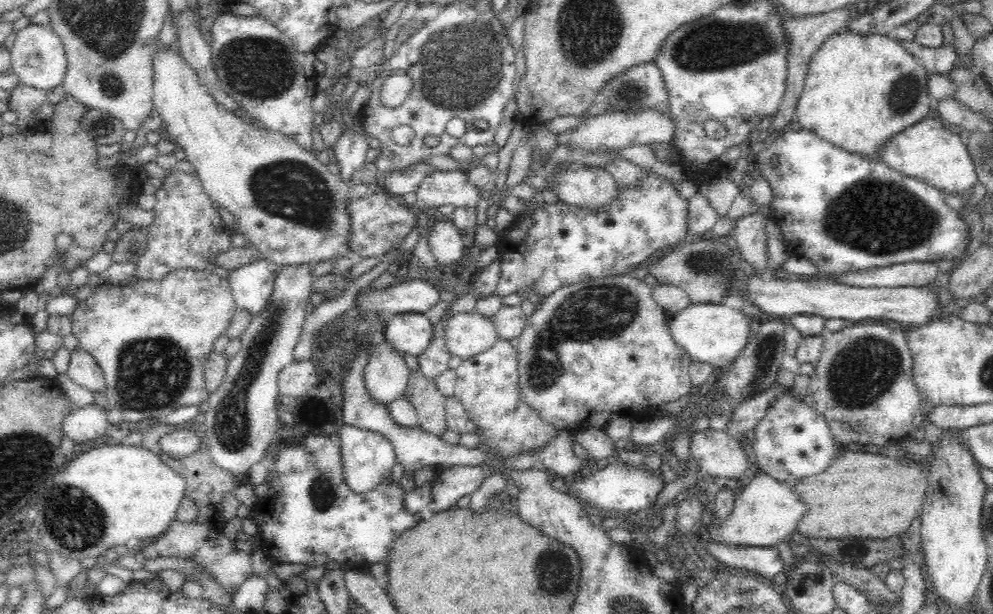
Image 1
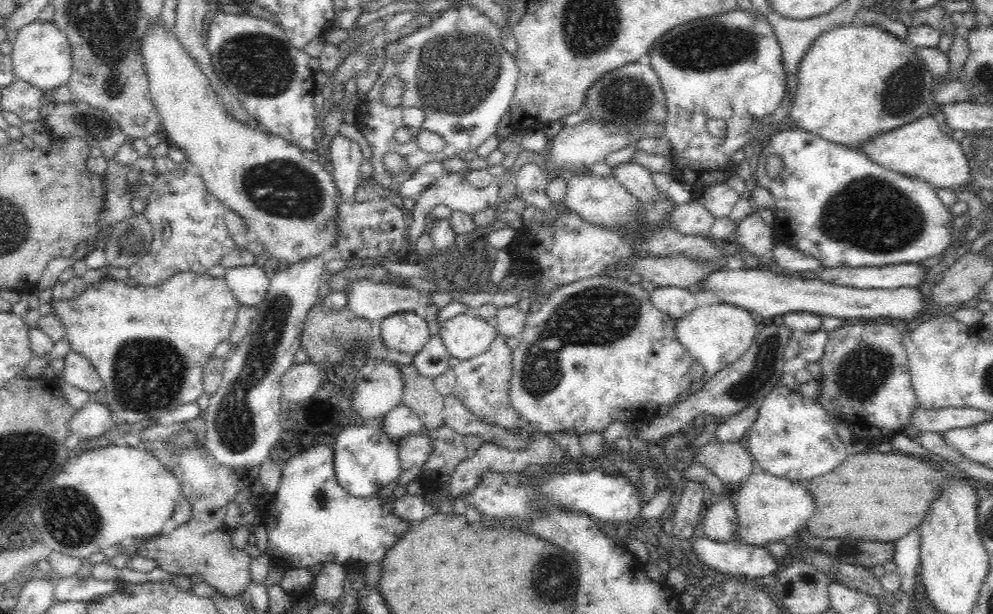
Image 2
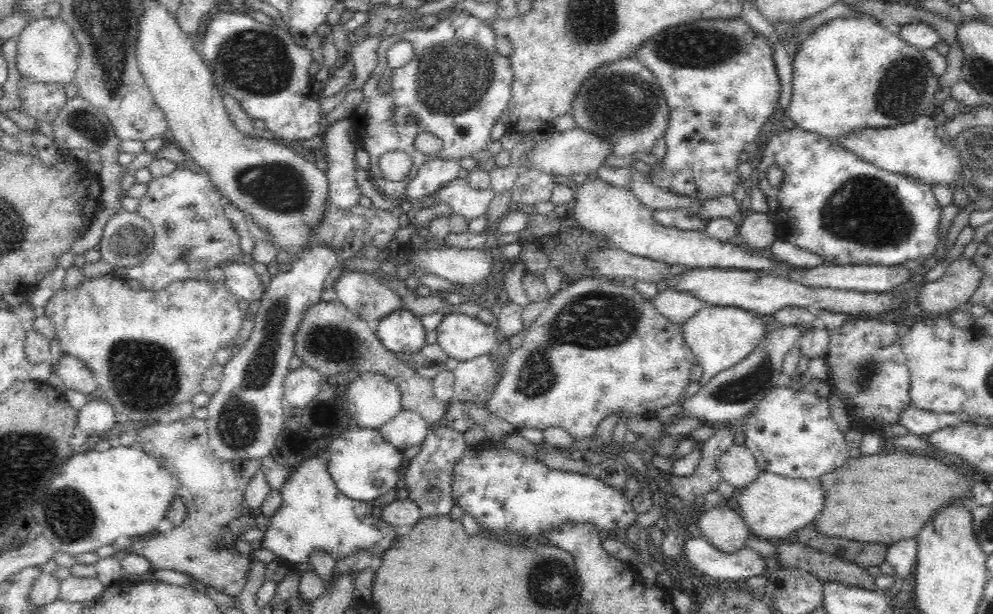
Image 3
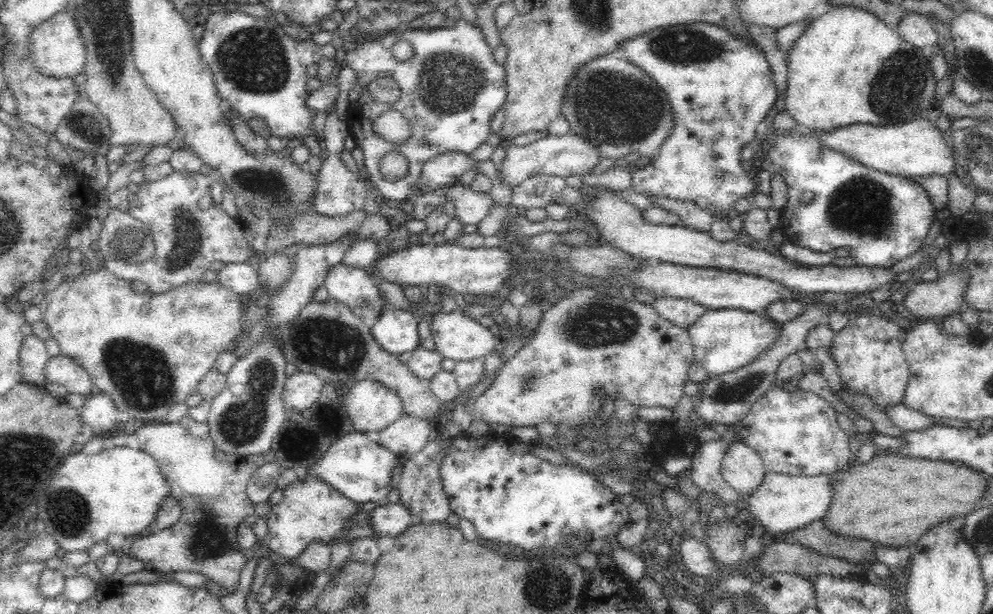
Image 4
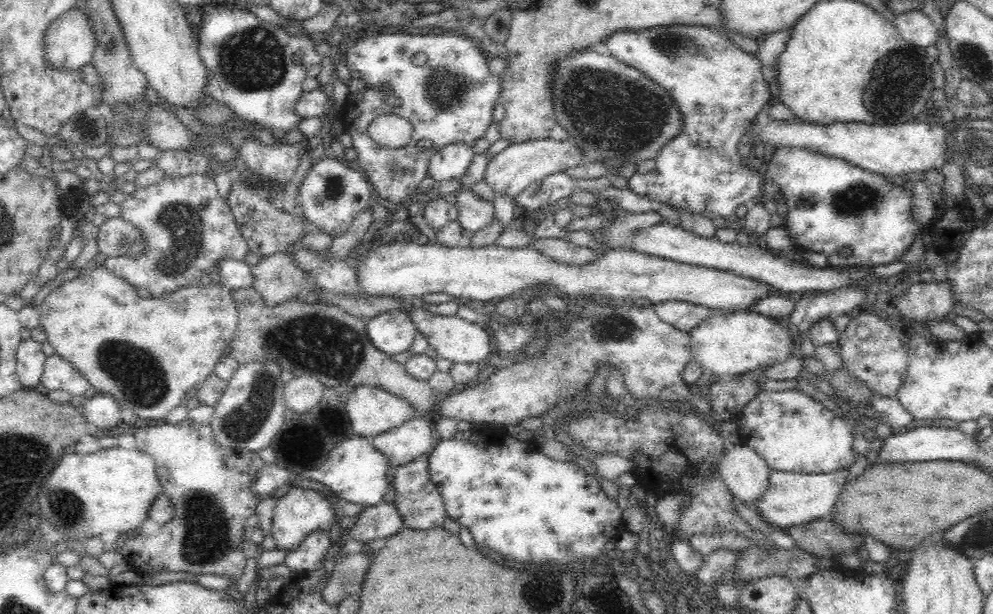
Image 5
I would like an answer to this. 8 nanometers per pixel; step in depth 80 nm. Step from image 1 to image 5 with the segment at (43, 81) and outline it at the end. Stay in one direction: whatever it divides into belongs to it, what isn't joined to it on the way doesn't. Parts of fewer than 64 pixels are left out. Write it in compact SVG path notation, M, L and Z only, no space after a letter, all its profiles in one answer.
M74 6L56 18L46 32L45 59L50 66L76 70L90 63L98 48L86 9Z

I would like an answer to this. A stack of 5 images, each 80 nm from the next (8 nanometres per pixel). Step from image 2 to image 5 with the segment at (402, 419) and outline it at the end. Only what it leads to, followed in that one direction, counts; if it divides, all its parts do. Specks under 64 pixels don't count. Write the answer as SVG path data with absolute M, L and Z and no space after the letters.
M416 417L387 433L371 438L375 450L384 454L391 468L432 452L432 430L427 420Z

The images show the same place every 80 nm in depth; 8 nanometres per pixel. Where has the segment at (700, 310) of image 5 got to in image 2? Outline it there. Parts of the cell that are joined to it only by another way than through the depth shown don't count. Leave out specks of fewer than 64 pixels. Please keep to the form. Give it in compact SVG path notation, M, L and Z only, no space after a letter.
M656 287L650 295L652 304L675 321L697 306L696 295L685 288Z

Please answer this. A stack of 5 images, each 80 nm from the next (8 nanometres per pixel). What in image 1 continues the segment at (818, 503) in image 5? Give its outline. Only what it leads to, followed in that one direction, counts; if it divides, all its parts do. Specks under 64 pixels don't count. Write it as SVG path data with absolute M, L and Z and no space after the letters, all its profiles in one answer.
M762 470L754 476L746 486L736 491L732 514L722 524L709 528L709 540L740 546L774 547L788 540L797 530L798 522L806 514L806 506L802 506L802 500L792 490L792 484L780 482Z

